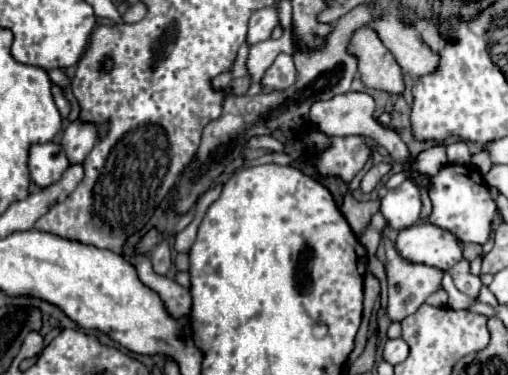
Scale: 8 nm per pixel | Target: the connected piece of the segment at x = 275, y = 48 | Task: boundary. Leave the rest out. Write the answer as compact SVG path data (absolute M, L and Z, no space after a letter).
M292 27L284 29L284 35L280 39L266 39L260 41L256 45L252 45L250 55L248 55L248 69L250 69L250 77L252 81L260 81L262 75L266 73L266 69L274 63L274 59L280 53L288 53L294 55L298 51L296 41L294 41L294 31Z

